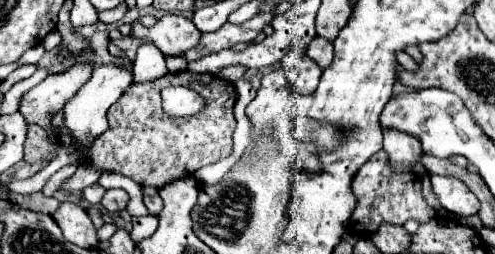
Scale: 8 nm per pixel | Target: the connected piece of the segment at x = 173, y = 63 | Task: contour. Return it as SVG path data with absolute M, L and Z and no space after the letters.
M167 56L166 67L169 72L175 73L187 69L187 61L180 56Z

